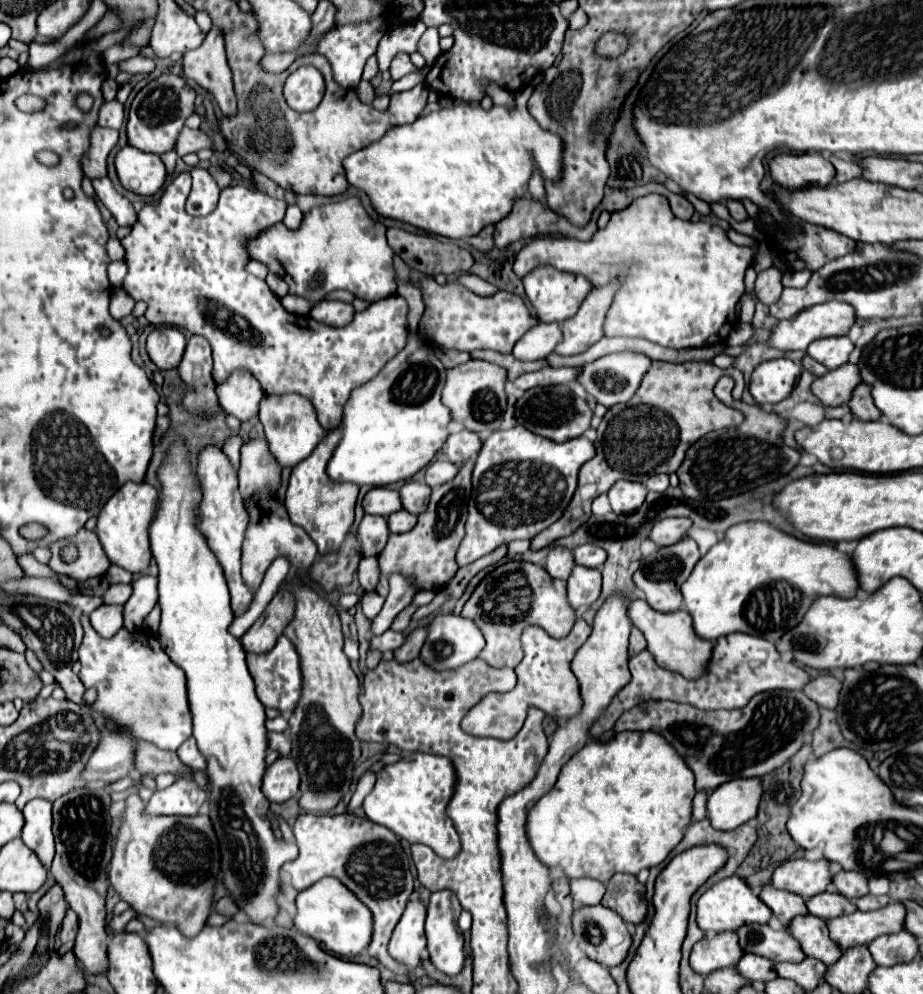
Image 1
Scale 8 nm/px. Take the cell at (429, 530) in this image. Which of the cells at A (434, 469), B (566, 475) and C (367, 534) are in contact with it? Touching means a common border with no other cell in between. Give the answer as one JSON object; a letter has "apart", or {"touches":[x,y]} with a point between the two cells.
{"A":{"touches":[447,481]},"B":{"touches":[467,513]},"C":{"touches":[385,544]}}

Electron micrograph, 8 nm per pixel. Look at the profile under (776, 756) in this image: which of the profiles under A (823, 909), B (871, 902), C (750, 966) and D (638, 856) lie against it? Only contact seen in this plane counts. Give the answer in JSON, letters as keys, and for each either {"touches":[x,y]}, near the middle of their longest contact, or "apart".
{"A":"apart","B":"apart","C":"apart","D":{"touches":[670,746]}}

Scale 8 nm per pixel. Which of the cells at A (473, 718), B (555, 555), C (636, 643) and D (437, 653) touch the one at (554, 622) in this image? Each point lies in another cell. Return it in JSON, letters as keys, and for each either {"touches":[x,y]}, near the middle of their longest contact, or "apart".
{"A":{"touches":[546,632]},"B":{"touches":[551,575]},"C":"apart","D":{"touches":[479,629]}}

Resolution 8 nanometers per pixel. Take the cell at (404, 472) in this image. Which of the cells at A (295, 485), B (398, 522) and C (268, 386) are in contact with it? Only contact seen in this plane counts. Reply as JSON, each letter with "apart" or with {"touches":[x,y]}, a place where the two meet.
{"A":{"touches":[330,459]},"B":"apart","C":{"touches":[372,379]}}

